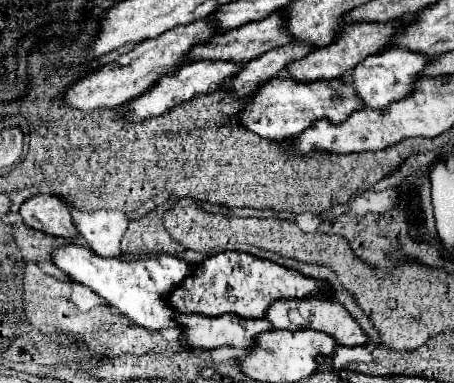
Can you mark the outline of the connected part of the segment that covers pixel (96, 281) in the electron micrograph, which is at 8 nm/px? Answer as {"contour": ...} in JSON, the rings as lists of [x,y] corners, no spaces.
{"contour":[[[65,246],[55,250],[55,264],[75,282],[89,286],[101,298],[105,298],[113,308],[121,310],[127,318],[147,330],[161,330],[167,326],[177,326],[177,310],[167,302],[169,294],[193,274],[193,266],[175,256],[147,256],[147,258],[103,258],[95,252],[79,246]]]}

